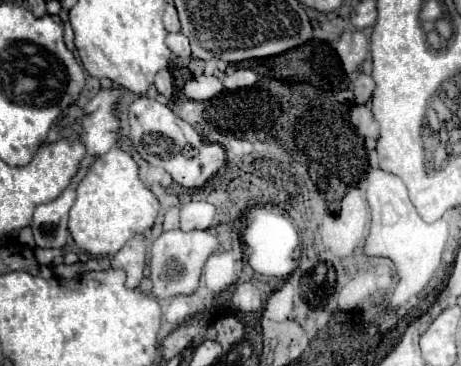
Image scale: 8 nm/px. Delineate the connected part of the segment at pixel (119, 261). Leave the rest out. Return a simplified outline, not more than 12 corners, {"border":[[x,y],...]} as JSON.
{"border":[[133,237],[111,259],[137,289],[145,269],[145,237]]}

